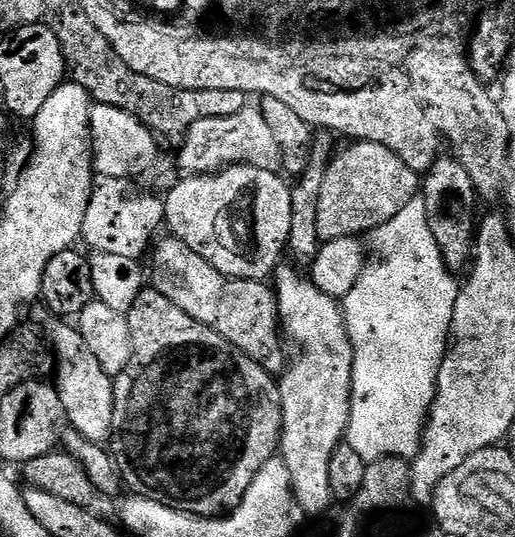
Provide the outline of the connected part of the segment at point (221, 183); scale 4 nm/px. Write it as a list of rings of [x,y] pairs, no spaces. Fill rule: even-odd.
[[[247,165],[227,166],[209,174],[189,174],[181,179],[162,199],[167,230],[190,245],[198,257],[206,257],[218,273],[231,279],[267,280],[286,255],[292,212],[289,184],[284,184],[277,172]]]

